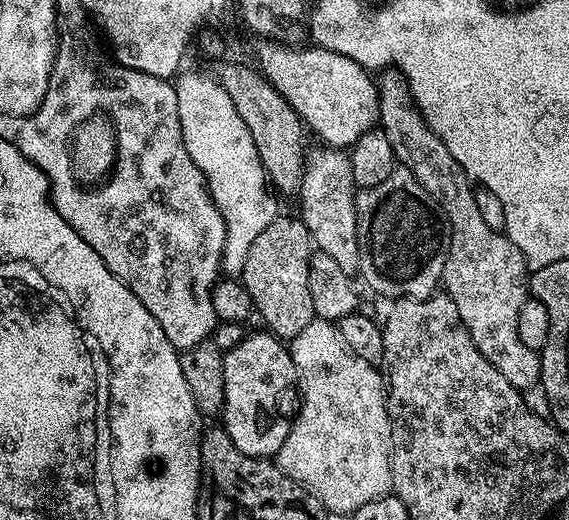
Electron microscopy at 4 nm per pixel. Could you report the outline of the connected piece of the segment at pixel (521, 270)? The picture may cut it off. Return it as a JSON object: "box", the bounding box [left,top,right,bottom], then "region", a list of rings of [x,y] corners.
{"box":[378,69,539,389],"region":[[[387,69],[382,72],[378,80],[379,89],[379,121],[378,126],[389,137],[389,145],[393,145],[396,160],[402,166],[408,167],[417,177],[417,181],[439,204],[451,232],[451,243],[447,247],[447,260],[441,280],[442,290],[457,305],[459,319],[465,325],[473,345],[486,357],[489,365],[509,381],[509,385],[520,389],[535,387],[539,382],[539,353],[533,349],[525,349],[521,345],[521,337],[517,337],[517,313],[521,313],[521,305],[529,298],[529,268],[521,249],[513,245],[506,234],[489,229],[481,217],[481,209],[477,209],[473,184],[467,175],[457,165],[453,153],[445,149],[445,141],[437,137],[437,133],[427,126],[423,114],[415,105],[411,97],[411,90],[407,81],[398,70]]]}

